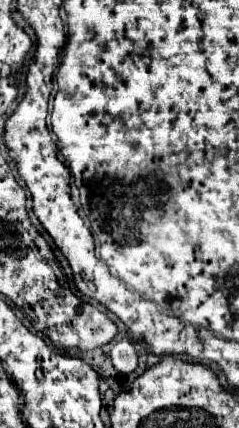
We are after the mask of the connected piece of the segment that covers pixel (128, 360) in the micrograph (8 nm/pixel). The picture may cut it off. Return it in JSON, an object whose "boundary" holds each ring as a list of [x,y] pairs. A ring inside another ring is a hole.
{"boundary":[[[120,339],[112,347],[112,363],[116,370],[124,375],[132,373],[138,367],[138,353],[130,339]]]}

